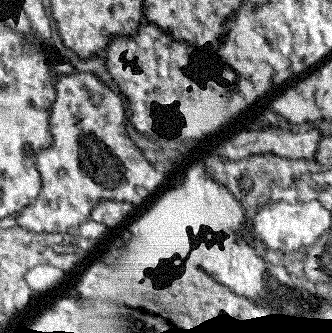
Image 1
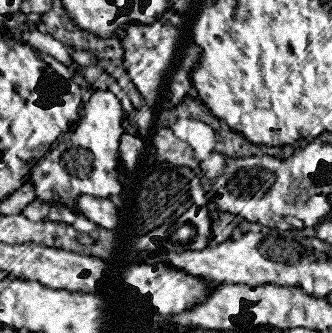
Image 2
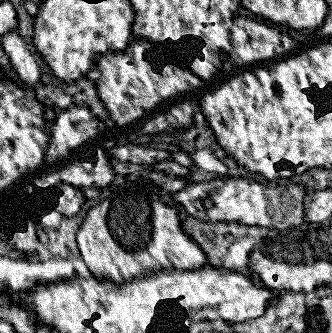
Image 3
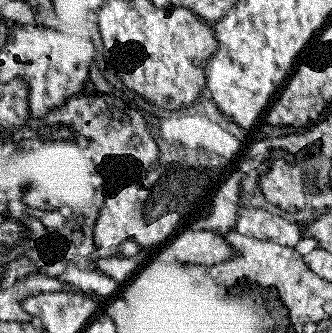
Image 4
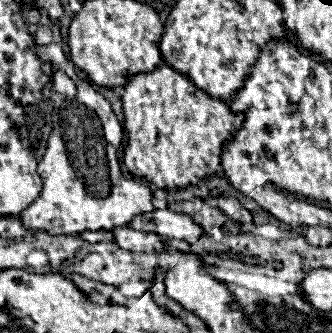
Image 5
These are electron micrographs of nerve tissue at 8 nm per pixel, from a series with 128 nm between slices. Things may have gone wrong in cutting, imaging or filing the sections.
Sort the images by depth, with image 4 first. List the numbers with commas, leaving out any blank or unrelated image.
4, 2, 3, 1, 5

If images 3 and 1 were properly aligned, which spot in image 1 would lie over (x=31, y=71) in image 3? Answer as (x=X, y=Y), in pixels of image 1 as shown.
(x=49, y=35)

